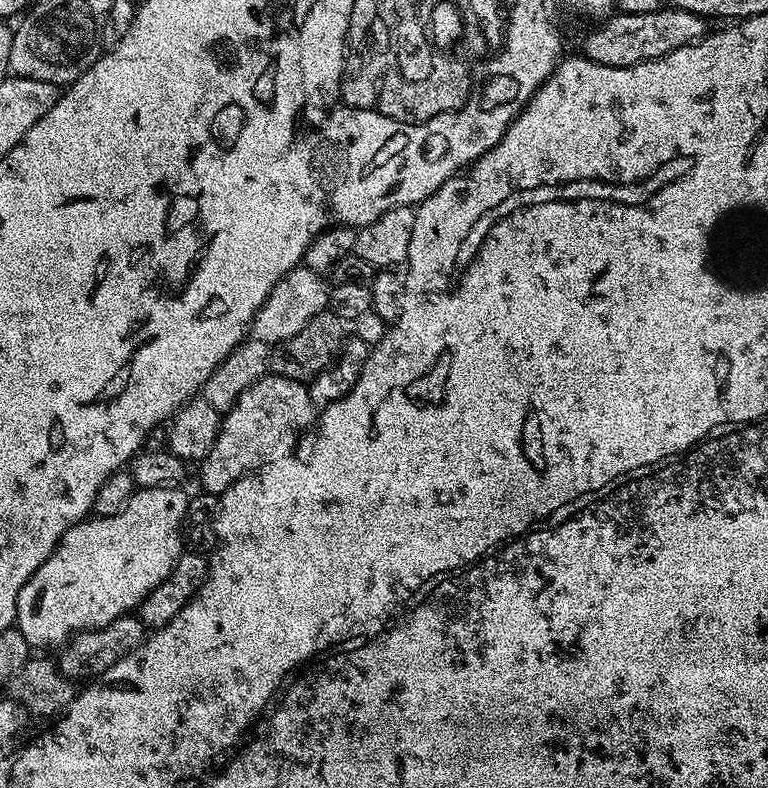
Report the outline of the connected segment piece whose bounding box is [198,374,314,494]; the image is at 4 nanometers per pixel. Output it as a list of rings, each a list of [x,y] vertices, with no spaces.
[[[266,374],[237,398],[230,411],[223,413],[218,438],[198,464],[199,487],[213,494],[225,492],[249,472],[259,472],[270,462],[289,456],[313,424],[314,405],[307,383]]]

